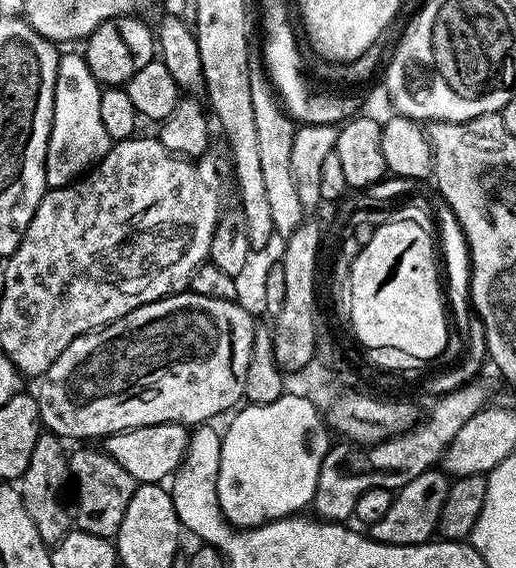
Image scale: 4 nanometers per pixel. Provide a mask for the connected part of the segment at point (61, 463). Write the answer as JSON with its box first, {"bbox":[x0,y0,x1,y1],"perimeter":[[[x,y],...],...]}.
{"bbox":[18,431,73,546],"perimeter":[[[42,431],[37,438],[37,446],[33,446],[33,458],[29,458],[29,466],[25,469],[22,480],[18,481],[19,493],[23,495],[23,505],[33,518],[33,526],[37,526],[37,534],[41,534],[43,541],[54,546],[64,540],[68,532],[72,531],[73,520],[63,509],[59,501],[59,484],[69,480],[69,452],[63,449],[64,441],[55,433]]]}

